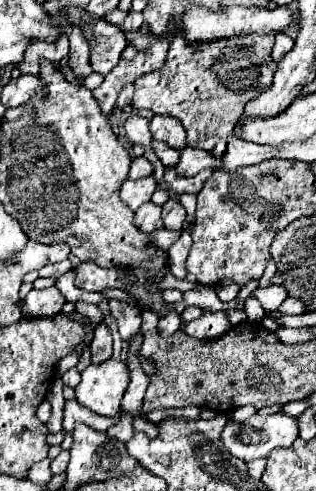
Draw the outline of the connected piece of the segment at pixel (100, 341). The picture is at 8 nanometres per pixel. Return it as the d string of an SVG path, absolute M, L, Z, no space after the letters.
M101 322L91 340L91 362L101 364L111 358L111 352L113 352L113 338L111 338L111 332L107 330L107 326Z

